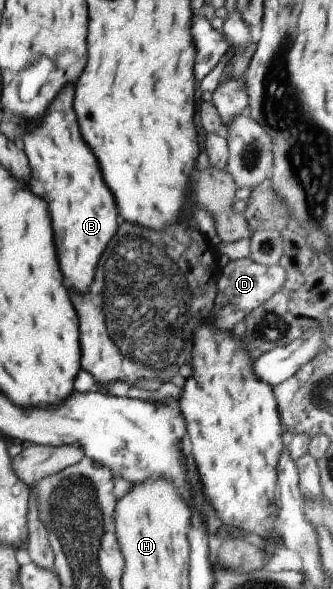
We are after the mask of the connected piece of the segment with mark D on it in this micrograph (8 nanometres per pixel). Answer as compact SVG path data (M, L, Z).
M252 258L230 260L218 269L217 294L214 305L214 325L221 330L233 329L236 323L246 319L246 316L270 299L288 277L283 265L265 266L255 262Z

